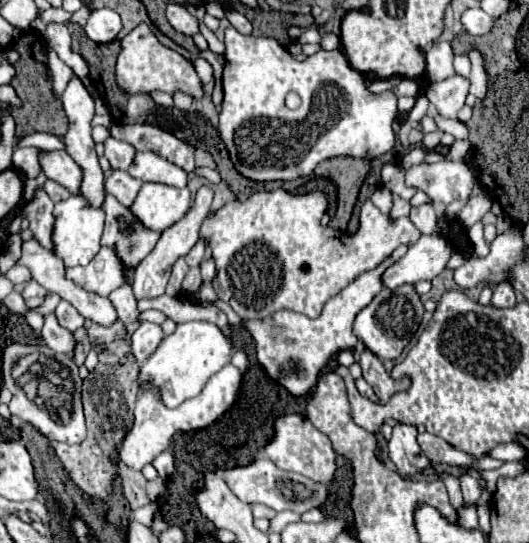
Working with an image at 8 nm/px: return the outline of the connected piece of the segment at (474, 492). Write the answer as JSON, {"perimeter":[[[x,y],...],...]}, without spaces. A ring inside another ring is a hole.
{"perimeter":[[[471,476],[461,478],[461,490],[463,490],[463,496],[465,496],[465,504],[477,504],[477,500],[483,492],[479,480],[471,478]]]}

